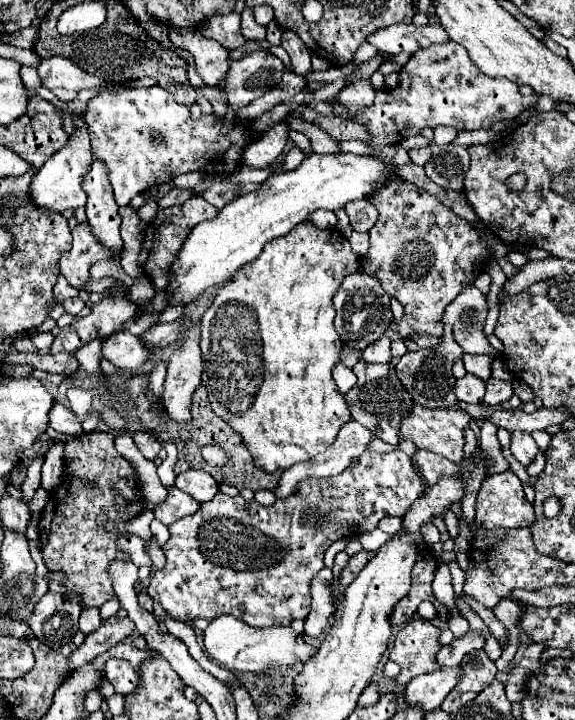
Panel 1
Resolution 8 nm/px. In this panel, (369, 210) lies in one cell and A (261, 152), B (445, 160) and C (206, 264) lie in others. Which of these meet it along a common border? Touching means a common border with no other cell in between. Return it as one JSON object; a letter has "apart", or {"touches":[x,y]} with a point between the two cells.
{"A":"apart","B":"apart","C":{"touches":[355,199]}}

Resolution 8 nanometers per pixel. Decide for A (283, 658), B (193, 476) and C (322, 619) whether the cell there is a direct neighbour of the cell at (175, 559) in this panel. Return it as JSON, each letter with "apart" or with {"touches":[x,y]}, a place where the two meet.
{"A":{"touches":[247,623]},"B":{"touches":[209,500]},"C":{"touches":[310,592]}}

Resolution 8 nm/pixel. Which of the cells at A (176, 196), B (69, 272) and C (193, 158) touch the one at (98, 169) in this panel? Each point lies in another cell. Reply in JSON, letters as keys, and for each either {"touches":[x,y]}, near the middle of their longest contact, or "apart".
{"A":"apart","B":{"touches":[99,241]},"C":{"touches":[108,178]}}

